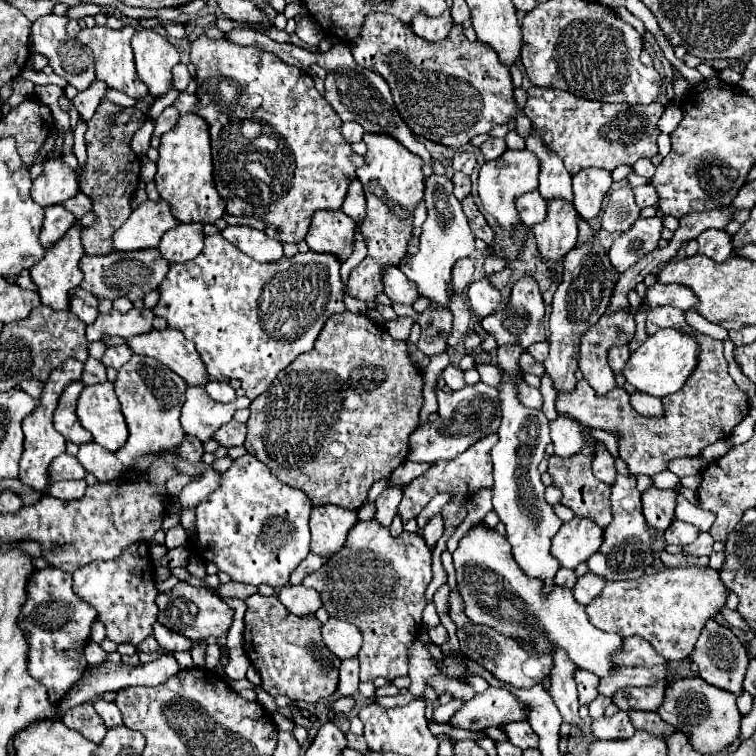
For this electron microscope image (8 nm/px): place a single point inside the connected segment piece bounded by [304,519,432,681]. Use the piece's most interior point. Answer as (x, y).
(377, 582)

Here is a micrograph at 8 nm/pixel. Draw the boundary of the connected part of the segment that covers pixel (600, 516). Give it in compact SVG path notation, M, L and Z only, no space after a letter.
M580 449L572 457L558 457L552 455L548 461L548 473L554 479L554 485L562 489L562 505L570 507L578 517L590 517L598 521L600 527L606 527L612 521L610 515L610 485L598 481L592 473L592 459L594 453L590 449Z

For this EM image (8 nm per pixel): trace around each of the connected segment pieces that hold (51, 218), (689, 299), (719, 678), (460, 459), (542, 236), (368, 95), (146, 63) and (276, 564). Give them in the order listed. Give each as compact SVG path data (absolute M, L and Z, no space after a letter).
M46 207L44 209L44 225L42 225L42 233L40 233L40 241L44 249L50 249L54 243L58 243L66 231L70 227L76 225L76 219L70 211L66 211L64 207Z
M656 283L654 287L650 287L646 291L646 299L644 303L640 305L638 313L640 311L648 311L648 309L654 309L654 307L660 307L660 305L672 305L672 307L678 307L682 311L688 311L696 305L696 295L684 287L684 285L662 285L662 283Z
M710 619L696 643L696 649L692 653L692 661L698 665L698 675L718 687L718 689L724 689L724 691L730 691L734 695L740 695L742 693L742 681L744 681L744 675L746 675L746 667L748 667L748 653L746 653L746 647L738 641L738 637L728 629L728 627L722 627L718 625L714 619Z
M490 435L484 437L482 441L476 441L470 449L466 449L462 455L458 455L452 461L438 461L432 465L432 469L428 469L424 475L420 475L418 479L414 479L406 489L404 489L404 497L402 503L398 505L398 517L402 519L402 523L408 523L410 519L414 519L424 505L438 493L448 493L450 497L466 497L470 499L476 491L480 489L490 489L492 487L492 461L490 461L490 449L494 445L494 441L498 441L498 435Z
M562 199L546 201L546 221L532 227L546 261L560 261L578 241L578 213Z
M234 29L234 31L228 33L228 39L232 43L238 43L238 45L254 45L254 47L258 47L262 51L272 51L284 63L294 65L298 69L308 69L312 63L318 63L320 67L324 67L326 69L326 91L342 89L342 95L338 95L338 91L336 91L336 95L328 95L328 93L324 95L324 99L332 105L332 109L338 113L338 117L342 121L360 123L364 127L364 131L368 131L368 133L392 135L408 151L412 151L412 153L422 157L424 169L426 169L424 171L424 179L428 179L432 175L432 157L426 151L426 147L420 141L416 141L414 133L408 129L408 125L398 115L398 111L394 107L394 101L392 101L392 95L390 95L390 89L388 89L388 83L380 75L372 73L370 69L362 69L360 65L356 65L356 61L352 59L350 49L346 45L336 45L328 53L310 53L304 47L298 47L298 45L292 45L292 43L276 43L270 37L266 37L262 33L256 33L256 31L250 31L250 29Z
M138 29L132 37L132 51L138 77L148 85L150 95L166 95L170 91L170 71L178 63L178 49L154 29Z
M246 453L222 473L220 487L198 503L192 551L228 573L232 581L284 587L290 573L310 553L310 511L306 493L278 481L264 463Z

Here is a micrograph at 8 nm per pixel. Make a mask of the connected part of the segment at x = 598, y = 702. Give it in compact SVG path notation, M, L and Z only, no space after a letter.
M598 695L598 697L588 705L588 709L590 709L590 717L592 717L592 719L600 719L610 703L612 703L610 697L602 697L602 695Z

